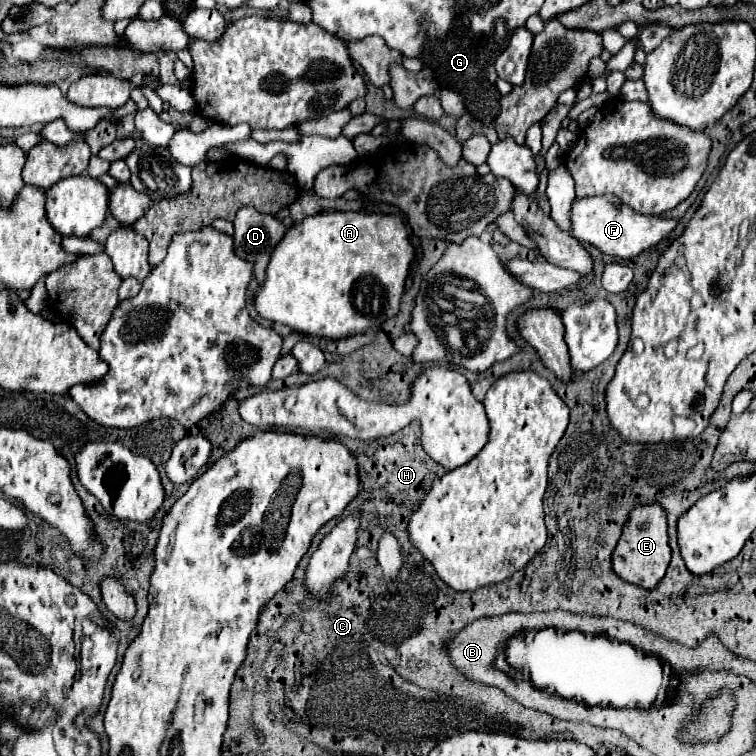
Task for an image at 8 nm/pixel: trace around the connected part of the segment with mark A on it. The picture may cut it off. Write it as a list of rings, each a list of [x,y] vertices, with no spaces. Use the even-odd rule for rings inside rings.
[[[360,211],[318,213],[290,227],[274,249],[266,283],[256,293],[256,311],[268,321],[288,325],[298,333],[320,339],[344,339],[368,329],[378,329],[386,319],[398,315],[412,261],[414,247],[400,217]]]

